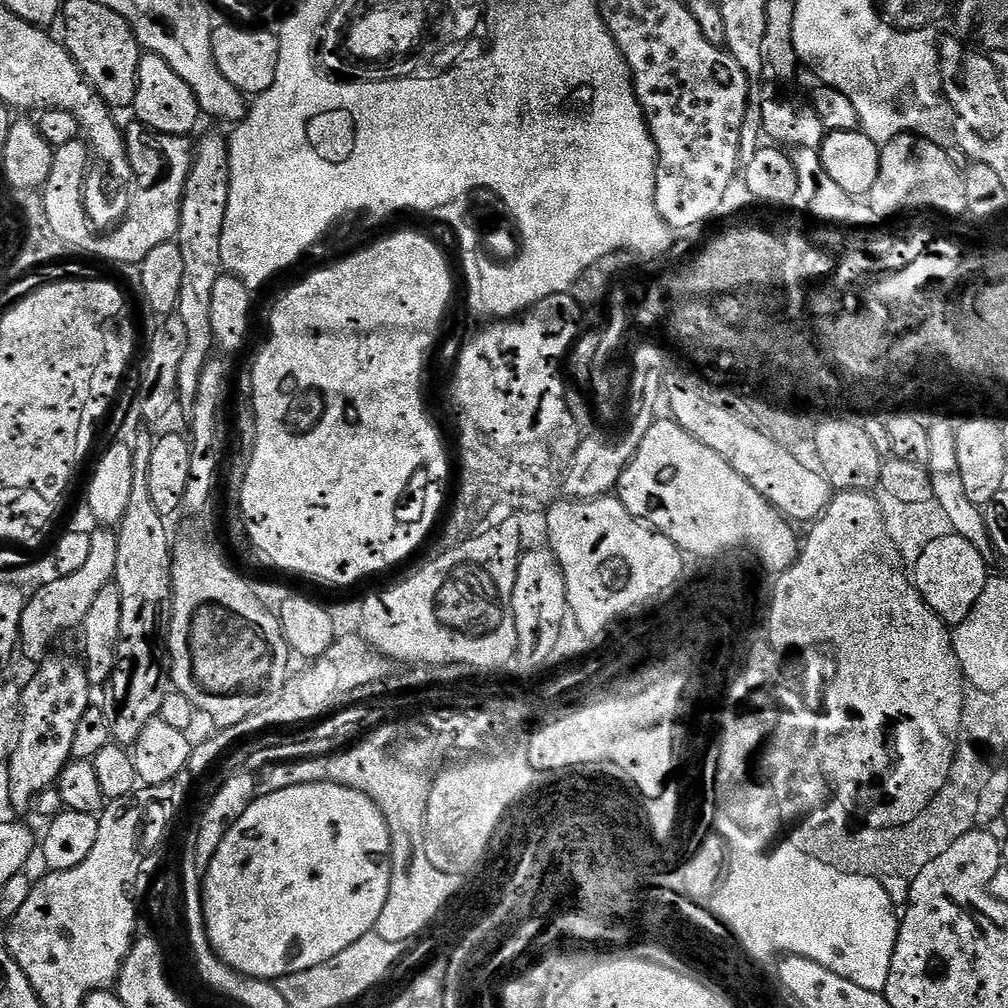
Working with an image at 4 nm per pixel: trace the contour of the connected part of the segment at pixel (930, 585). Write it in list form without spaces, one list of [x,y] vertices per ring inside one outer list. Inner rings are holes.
[[[947,534],[929,539],[926,553],[913,565],[912,577],[921,601],[949,627],[955,628],[966,620],[990,577],[985,553],[966,542],[966,538]]]

